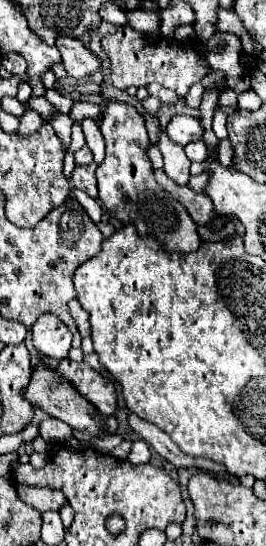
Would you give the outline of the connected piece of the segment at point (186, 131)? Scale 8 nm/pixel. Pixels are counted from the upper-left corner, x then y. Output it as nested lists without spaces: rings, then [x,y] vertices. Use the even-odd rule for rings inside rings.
[[[175,115],[169,119],[165,127],[169,139],[177,145],[187,145],[191,141],[199,141],[203,135],[203,129],[199,125],[199,119],[193,115]]]

